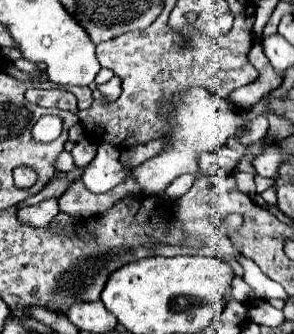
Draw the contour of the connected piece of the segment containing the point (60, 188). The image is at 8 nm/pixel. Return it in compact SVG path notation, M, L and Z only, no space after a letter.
M75 169L71 173L59 172L41 192L25 199L23 203L19 203L17 209L33 206L35 203L41 203L43 200L61 196L73 179L81 178L81 173L83 173L83 169Z

